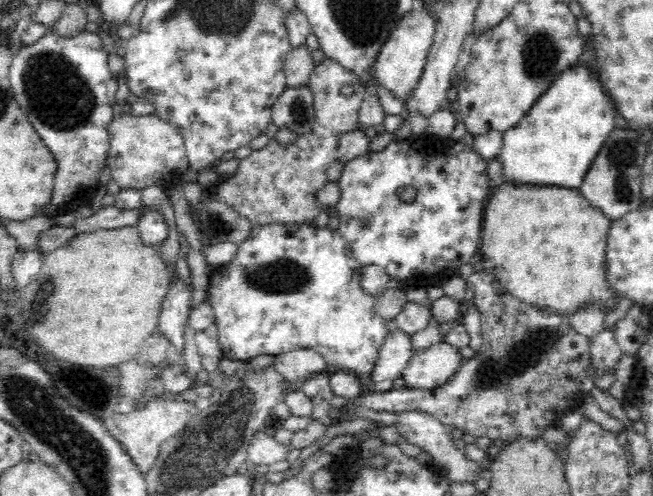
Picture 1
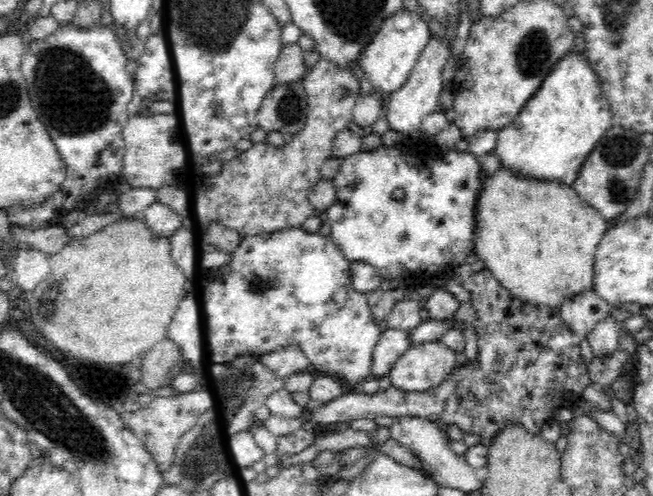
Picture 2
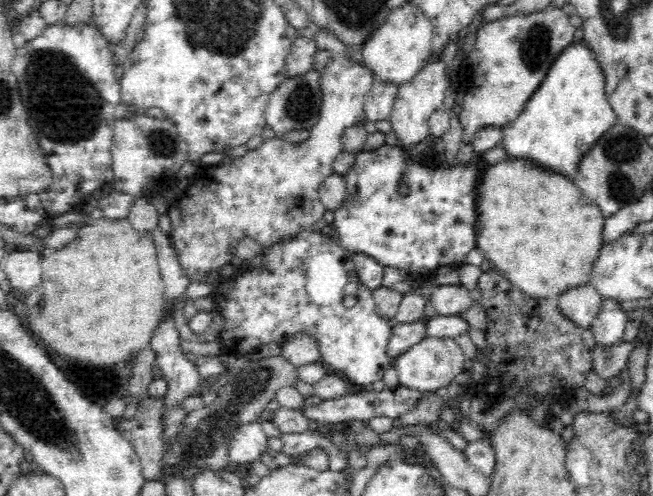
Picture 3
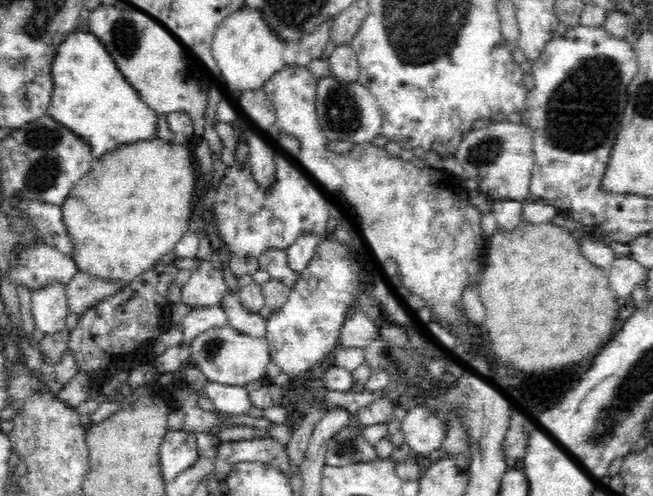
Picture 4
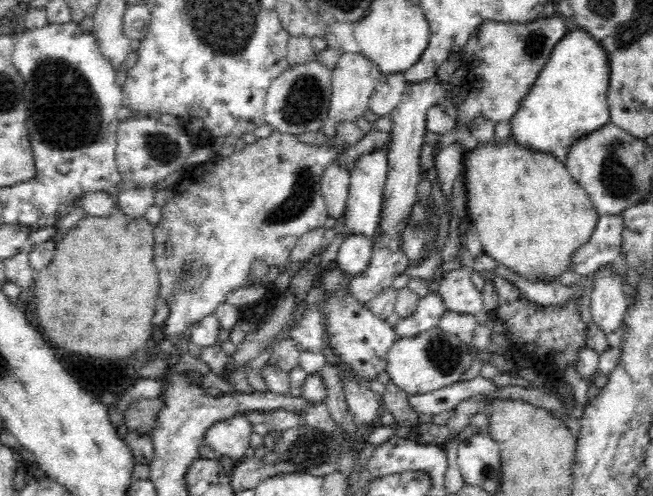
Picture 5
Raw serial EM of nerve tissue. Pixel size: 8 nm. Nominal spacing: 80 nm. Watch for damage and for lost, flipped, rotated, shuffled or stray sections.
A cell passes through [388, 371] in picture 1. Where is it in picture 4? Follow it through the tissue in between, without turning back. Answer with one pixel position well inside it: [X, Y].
[251, 325]

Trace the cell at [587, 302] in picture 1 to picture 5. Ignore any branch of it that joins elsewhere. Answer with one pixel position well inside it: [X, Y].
[531, 215]

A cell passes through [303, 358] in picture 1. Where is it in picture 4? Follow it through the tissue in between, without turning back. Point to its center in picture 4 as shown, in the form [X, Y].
[357, 332]

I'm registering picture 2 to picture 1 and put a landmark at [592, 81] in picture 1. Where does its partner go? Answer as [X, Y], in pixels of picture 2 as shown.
[588, 82]

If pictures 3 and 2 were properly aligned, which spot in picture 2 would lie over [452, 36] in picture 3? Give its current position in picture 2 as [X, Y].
[445, 37]

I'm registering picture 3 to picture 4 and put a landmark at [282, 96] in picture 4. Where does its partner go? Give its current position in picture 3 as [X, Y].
[359, 85]

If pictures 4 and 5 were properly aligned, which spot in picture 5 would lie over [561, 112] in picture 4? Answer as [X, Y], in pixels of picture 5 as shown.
[86, 107]

